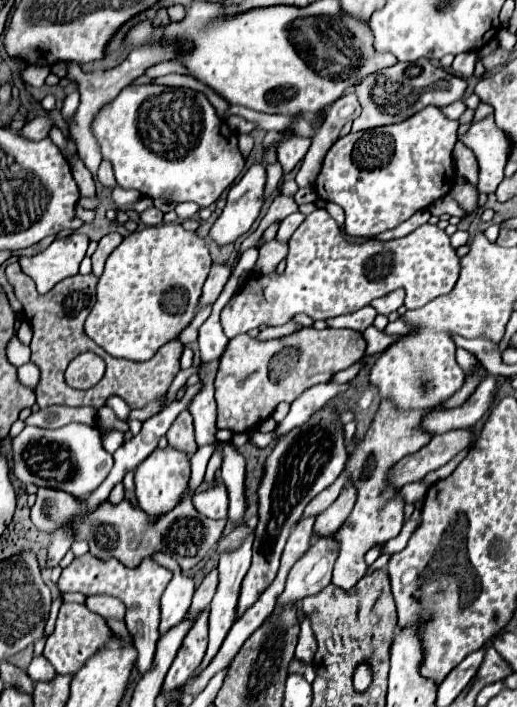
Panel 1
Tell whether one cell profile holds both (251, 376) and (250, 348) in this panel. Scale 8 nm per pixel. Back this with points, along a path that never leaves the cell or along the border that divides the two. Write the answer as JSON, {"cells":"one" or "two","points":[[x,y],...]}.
{"cells":"one","points":[[263,374]]}

